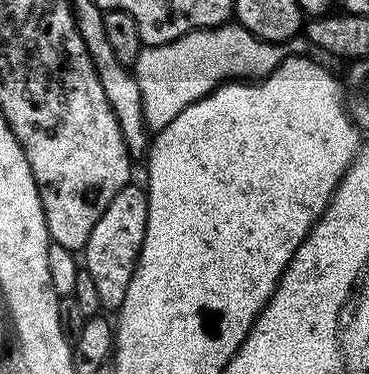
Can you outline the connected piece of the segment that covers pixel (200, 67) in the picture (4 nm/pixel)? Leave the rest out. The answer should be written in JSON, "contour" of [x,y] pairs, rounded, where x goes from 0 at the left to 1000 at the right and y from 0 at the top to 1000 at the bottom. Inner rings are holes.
{"contour":[[[642,61],[593,67],[583,78],[531,78],[526,88],[507,88],[463,110],[455,120],[415,120],[390,128],[360,176],[371,222],[382,233],[382,275],[393,297],[401,348],[428,350],[447,342],[501,286],[534,275],[547,259],[561,259],[591,227],[640,211],[710,211],[729,203],[743,184],[753,184],[767,155],[780,150],[775,118],[743,120],[726,110],[696,104],[675,83],[664,83]]]}

